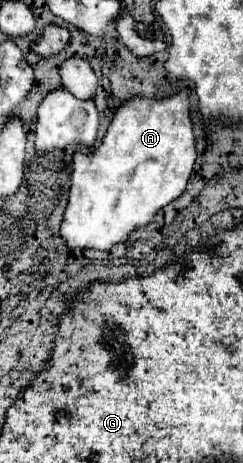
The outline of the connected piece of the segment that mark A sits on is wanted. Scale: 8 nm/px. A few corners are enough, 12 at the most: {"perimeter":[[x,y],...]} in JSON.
{"perimeter":[[189,92],[117,108],[75,152],[61,238],[109,250],[177,200]]}

